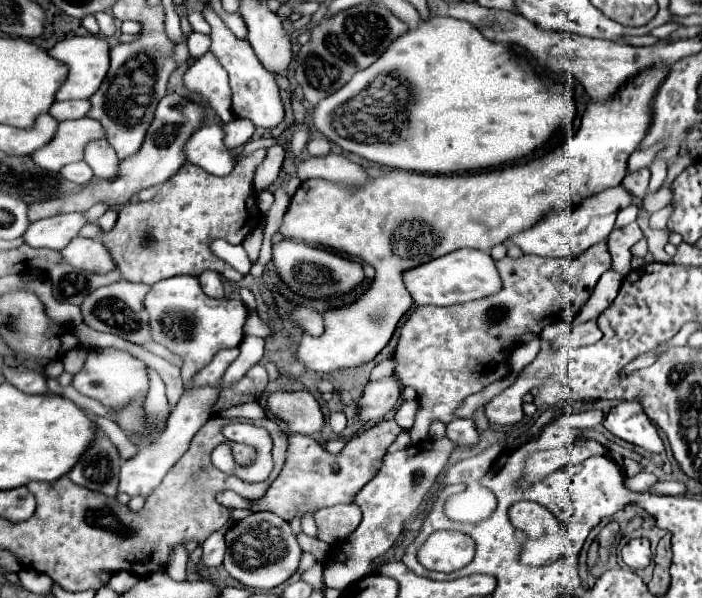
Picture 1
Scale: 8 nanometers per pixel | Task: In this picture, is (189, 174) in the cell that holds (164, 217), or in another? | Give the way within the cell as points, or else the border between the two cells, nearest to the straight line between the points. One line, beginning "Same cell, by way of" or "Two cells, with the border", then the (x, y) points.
Same cell, by way of (174, 199)

